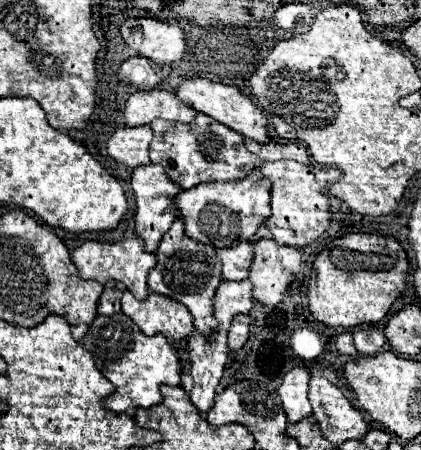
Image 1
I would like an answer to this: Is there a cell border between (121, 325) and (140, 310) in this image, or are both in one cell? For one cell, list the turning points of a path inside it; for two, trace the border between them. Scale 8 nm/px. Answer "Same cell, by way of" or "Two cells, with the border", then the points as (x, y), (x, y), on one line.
Two cells, with the border (121, 311), (126, 316), (129, 316), (145, 335), (164, 335), (174, 345)

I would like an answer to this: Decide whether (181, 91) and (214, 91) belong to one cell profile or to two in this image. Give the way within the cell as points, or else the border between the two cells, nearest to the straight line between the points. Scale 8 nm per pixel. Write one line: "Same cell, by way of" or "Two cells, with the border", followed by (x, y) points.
Same cell, by way of (200, 99)

